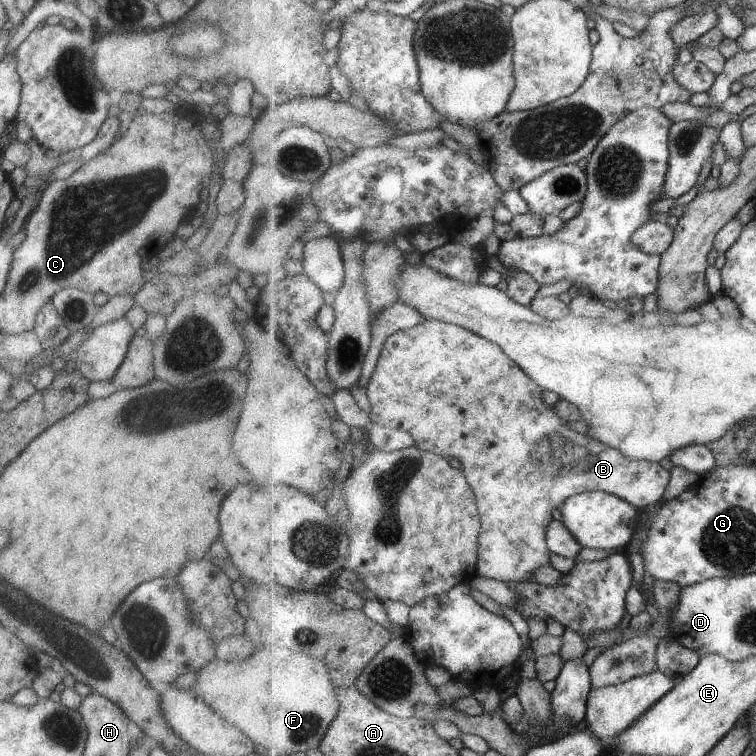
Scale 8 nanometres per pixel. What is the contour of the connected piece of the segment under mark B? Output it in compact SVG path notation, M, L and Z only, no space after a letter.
M428 318L425 322L417 324L417 326L393 333L385 340L375 372L371 375L365 388L370 402L370 417L375 424L382 424L383 426L389 426L389 428L403 428L409 434L413 434L415 446L418 446L421 450L441 454L445 458L451 456L460 462L462 470L466 473L467 480L471 484L473 492L475 492L479 514L482 516L478 574L500 580L507 585L509 585L509 582L531 582L535 578L535 574L533 574L535 570L551 563L552 552L549 550L547 542L547 526L553 522L553 516L551 516L553 510L560 509L562 504L567 502L567 499L571 496L587 491L605 491L617 495L619 498L623 497L640 510L646 510L652 507L653 504L661 504L661 498L665 496L669 480L671 480L671 472L665 470L661 464L649 462L649 460L633 460L633 458L625 456L621 450L617 450L617 448L613 448L605 442L599 442L599 440L591 438L588 434L580 434L571 430L567 422L557 414L554 406L543 402L544 388L541 388L541 385L537 384L515 360L507 356L507 353L499 344L487 340L487 338L483 338L483 336L479 336L479 334L470 330L465 330L465 328L461 328L456 324Z

